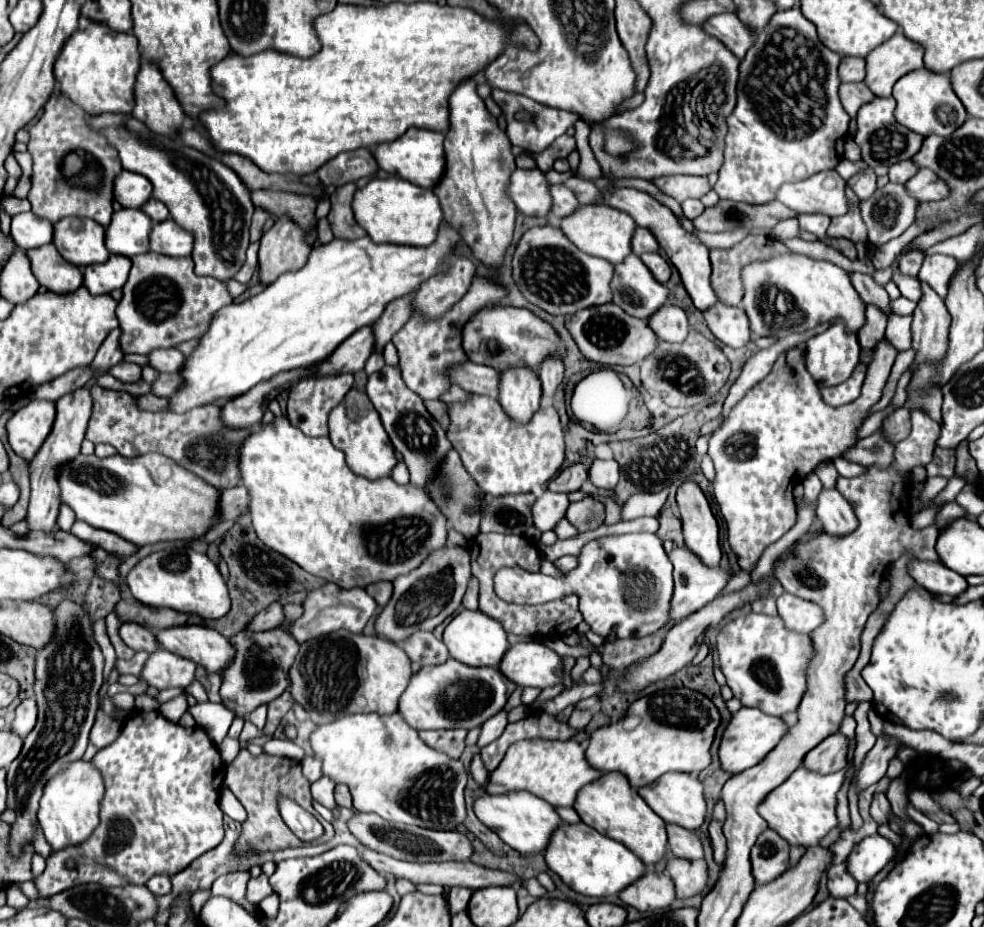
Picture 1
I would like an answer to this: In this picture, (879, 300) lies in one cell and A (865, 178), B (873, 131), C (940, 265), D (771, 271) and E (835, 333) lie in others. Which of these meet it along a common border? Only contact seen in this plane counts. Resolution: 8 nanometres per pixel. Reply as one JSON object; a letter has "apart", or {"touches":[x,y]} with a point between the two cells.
{"A":"apart","B":"apart","C":"apart","D":{"touches":[855,290]},"E":"apart"}

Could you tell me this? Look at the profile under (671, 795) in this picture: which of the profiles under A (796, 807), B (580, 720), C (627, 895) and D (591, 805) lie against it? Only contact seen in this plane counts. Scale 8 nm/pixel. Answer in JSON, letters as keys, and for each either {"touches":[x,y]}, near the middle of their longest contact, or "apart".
{"A":"apart","B":"apart","C":"apart","D":{"touches":[650,807]}}

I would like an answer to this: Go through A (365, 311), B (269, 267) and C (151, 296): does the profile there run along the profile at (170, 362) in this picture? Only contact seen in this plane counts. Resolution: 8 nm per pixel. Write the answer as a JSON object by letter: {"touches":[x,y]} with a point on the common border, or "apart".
{"A":{"touches":[182,363]},"B":"apart","C":{"touches":[160,348]}}

